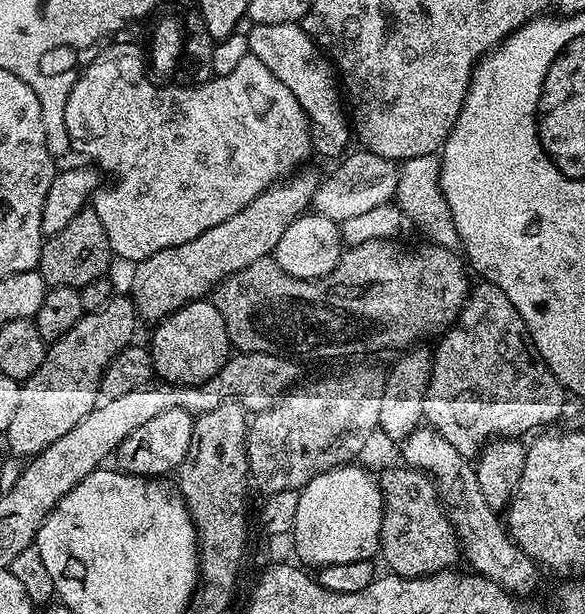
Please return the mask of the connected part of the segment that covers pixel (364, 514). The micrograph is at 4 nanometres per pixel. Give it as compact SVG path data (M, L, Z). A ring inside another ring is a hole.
M347 464L345 466L337 466L334 470L324 472L320 476L313 478L307 486L302 487L300 491L300 504L296 504L296 524L292 531L292 539L294 538L294 550L298 553L297 561L303 567L321 568L331 566L332 564L352 564L356 560L370 560L379 553L380 543L382 540L382 490L378 486L377 477L366 470L361 470L358 464Z

